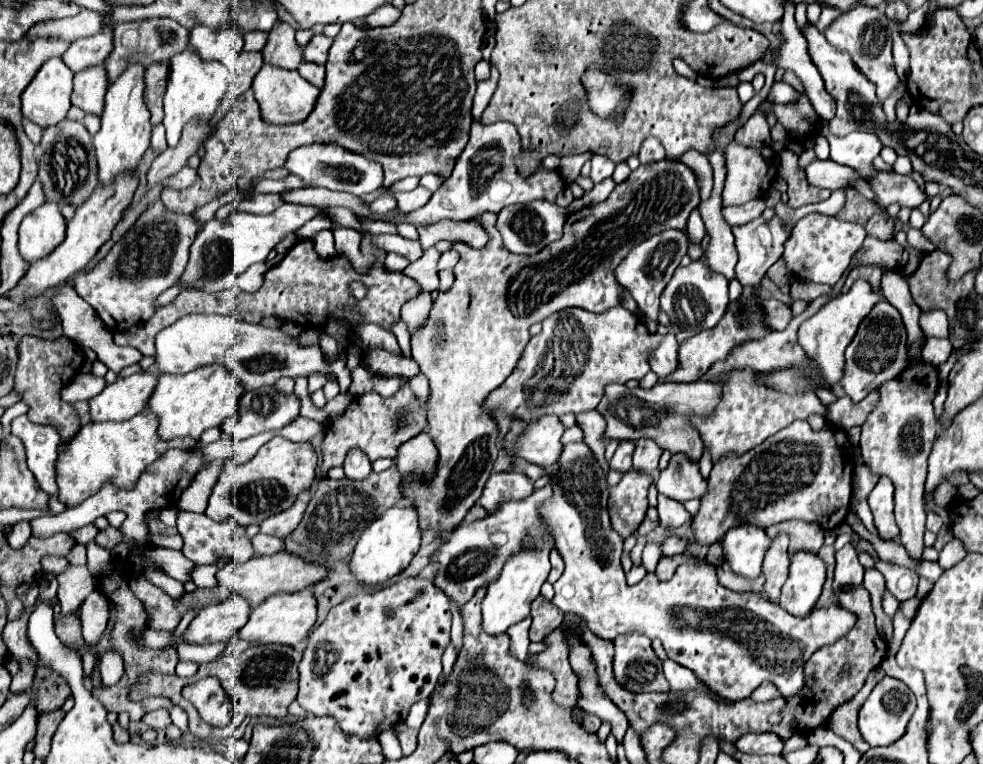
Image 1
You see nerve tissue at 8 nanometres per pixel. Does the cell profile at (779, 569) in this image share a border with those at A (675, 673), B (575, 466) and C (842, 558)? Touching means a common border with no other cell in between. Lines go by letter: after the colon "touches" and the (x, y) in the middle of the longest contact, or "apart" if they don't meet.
A: apart
B: touches (769, 599)
C: apart

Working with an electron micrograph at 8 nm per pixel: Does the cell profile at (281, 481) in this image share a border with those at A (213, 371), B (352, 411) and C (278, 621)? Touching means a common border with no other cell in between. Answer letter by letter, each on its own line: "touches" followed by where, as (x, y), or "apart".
A: apart
B: touches (316, 472)
C: apart

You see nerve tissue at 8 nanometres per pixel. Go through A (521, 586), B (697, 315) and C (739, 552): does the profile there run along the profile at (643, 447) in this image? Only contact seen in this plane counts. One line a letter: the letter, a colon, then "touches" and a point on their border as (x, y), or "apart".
A: apart
B: apart
C: apart

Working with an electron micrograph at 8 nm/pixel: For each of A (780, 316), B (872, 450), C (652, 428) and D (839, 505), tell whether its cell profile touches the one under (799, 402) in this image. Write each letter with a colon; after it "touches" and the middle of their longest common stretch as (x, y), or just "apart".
A: apart
B: apart
C: touches (708, 415)
D: touches (762, 441)

